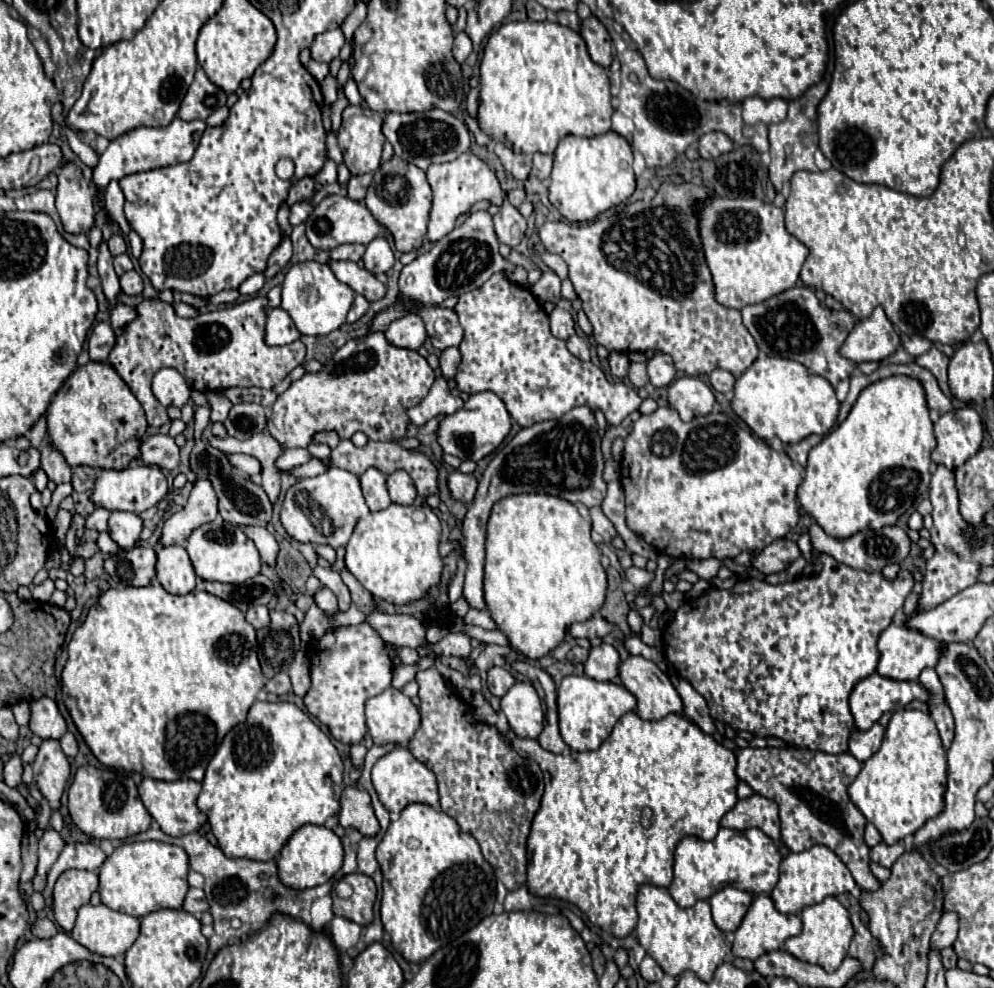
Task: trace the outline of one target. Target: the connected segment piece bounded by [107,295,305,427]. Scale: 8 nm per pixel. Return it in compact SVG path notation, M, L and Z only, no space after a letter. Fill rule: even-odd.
M253 297L243 303L237 303L233 307L201 313L195 319L183 319L173 311L173 305L159 301L159 299L143 299L135 309L137 317L123 329L123 333L117 337L117 345L113 347L109 355L109 363L117 369L121 379L129 385L133 395L139 399L139 403L145 409L147 423L153 427L163 425L170 421L165 407L157 403L155 395L151 393L151 379L153 375L163 367L177 369L183 377L187 377L187 383L197 391L217 391L227 387L261 387L261 389L273 389L287 373L291 373L297 365L305 361L305 345L301 341L293 341L283 347L271 347L265 345L265 321L267 321L267 297Z

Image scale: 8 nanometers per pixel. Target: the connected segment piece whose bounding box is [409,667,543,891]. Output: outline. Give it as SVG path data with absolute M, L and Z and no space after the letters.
M429 667L425 671L417 671L415 681L419 681L421 691L421 727L417 729L413 741L409 743L409 751L421 761L427 769L431 769L439 783L439 803L441 811L453 817L459 827L473 835L483 851L485 861L493 867L495 877L503 881L507 891L519 889L525 885L525 871L527 871L527 835L531 829L533 815L539 809L541 795L543 795L543 773L535 761L523 759L517 751L505 741L505 737L497 731L495 725L477 721L469 703L461 699L461 695L449 687L443 675Z

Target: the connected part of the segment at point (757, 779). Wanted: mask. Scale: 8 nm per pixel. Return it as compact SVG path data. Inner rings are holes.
M747 747L737 751L737 777L745 781L753 793L777 803L783 843L793 853L801 853L801 849L809 849L809 845L829 847L847 865L859 889L873 893L881 887L881 881L869 869L869 847L863 839L867 819L847 795L847 787L859 771L861 763L851 753L829 755L797 747Z

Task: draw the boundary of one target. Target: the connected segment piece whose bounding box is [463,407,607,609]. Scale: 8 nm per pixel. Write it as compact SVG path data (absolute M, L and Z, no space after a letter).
M575 407L561 419L535 423L521 429L501 451L495 453L487 465L473 505L469 507L463 521L463 555L467 561L465 589L463 597L475 609L485 609L483 599L483 561L485 561L485 537L487 519L493 505L507 497L519 493L543 493L555 495L571 503L583 503L585 507L601 505L607 493L603 481L603 455L601 439L597 435L595 415L587 407Z

